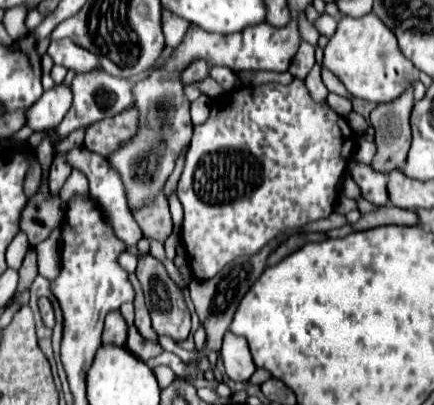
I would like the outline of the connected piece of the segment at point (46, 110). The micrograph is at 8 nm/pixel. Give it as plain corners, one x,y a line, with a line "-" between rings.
58,84
52,90
46,90
30,110
26,110
26,126
34,132
44,132
56,128
66,116
72,102
70,86

